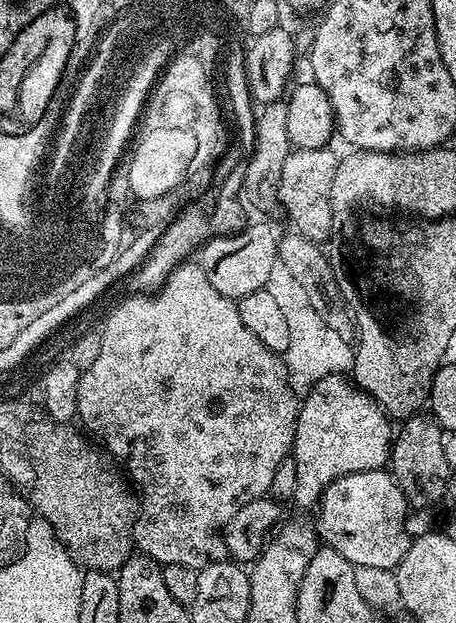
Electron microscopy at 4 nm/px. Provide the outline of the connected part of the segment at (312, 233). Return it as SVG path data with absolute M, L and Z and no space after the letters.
M331 148L322 150L297 150L292 149L285 156L285 164L281 164L279 173L279 205L282 213L287 213L287 218L292 222L294 233L305 236L309 240L320 244L326 243L331 237L331 229L334 226L333 208L330 202L330 189L333 188L334 170L337 168L339 158L331 151Z

